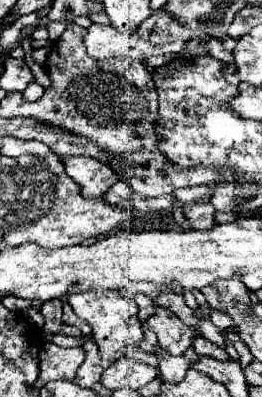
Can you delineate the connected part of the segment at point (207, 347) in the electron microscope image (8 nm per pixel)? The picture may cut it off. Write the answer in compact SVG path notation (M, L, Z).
M196 336L196 338L194 338L194 342L192 342L192 346L194 346L196 354L212 356L212 358L216 358L216 360L230 360L230 354L228 354L224 348L220 348L220 346L212 344L212 342L210 342L210 340L206 340L204 336Z

